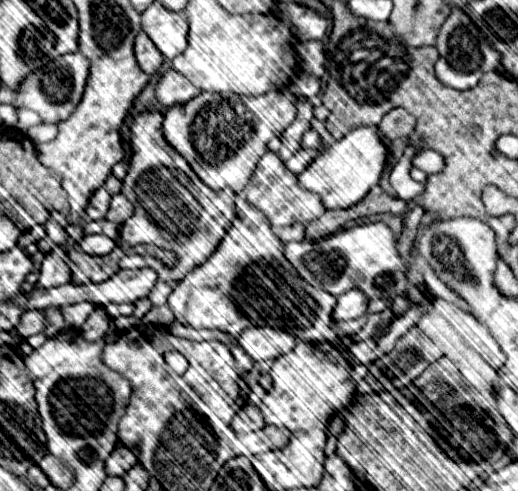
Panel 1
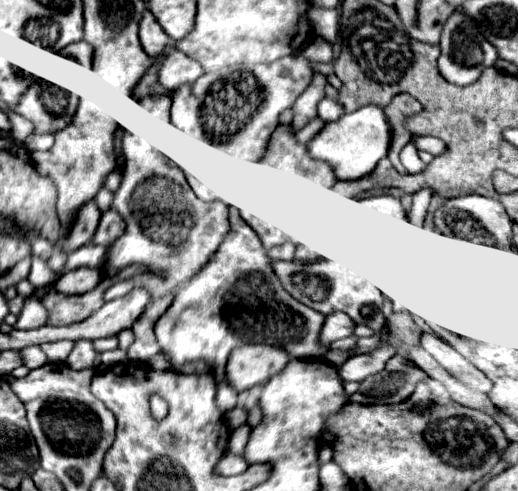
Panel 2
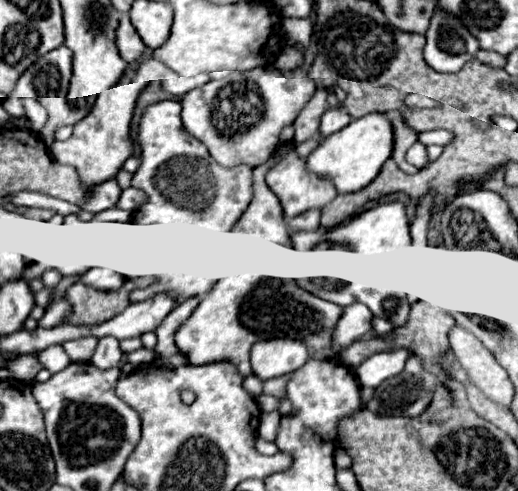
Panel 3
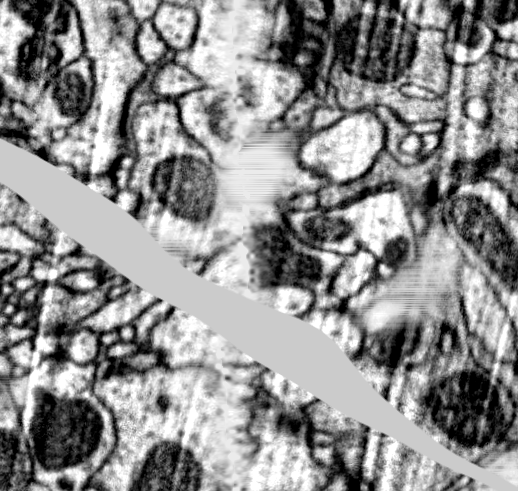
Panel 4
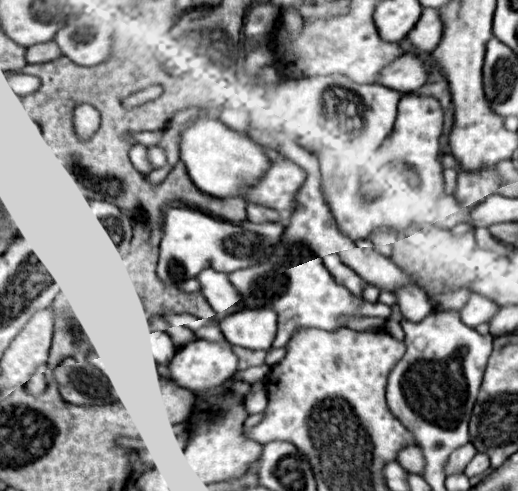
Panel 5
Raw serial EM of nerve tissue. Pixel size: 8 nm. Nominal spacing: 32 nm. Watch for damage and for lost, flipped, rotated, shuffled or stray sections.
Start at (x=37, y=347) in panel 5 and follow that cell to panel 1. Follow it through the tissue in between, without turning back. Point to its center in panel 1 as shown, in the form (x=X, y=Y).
(x=476, y=337)

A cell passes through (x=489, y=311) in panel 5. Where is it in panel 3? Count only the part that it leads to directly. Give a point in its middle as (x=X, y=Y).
(x=55, y=360)

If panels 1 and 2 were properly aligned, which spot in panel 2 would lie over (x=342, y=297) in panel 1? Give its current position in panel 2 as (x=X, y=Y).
(x=333, y=317)

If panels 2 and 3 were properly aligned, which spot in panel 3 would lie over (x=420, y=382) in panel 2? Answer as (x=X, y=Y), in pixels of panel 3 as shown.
(x=441, y=387)

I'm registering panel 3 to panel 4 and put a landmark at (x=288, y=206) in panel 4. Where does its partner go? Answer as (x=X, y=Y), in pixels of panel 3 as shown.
(x=290, y=227)

